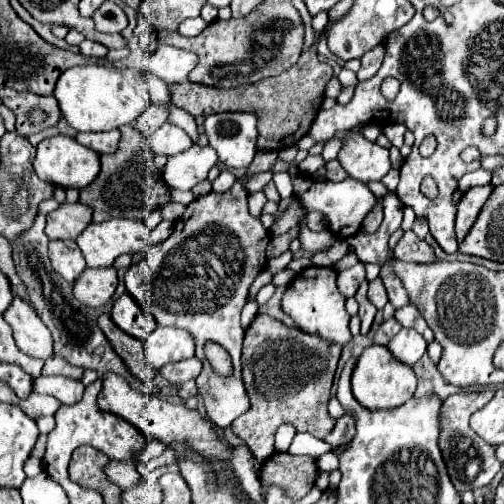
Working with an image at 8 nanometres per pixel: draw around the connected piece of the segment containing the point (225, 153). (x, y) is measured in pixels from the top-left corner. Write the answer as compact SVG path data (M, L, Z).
M224 112L206 116L204 122L210 146L226 168L248 168L256 154L256 116Z

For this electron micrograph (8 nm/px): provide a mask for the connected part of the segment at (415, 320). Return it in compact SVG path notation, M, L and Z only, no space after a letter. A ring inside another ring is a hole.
M406 304L406 306L398 308L396 314L394 314L394 318L396 318L402 326L410 326L410 328L418 330L418 332L426 338L426 342L432 342L432 340L434 340L434 334L432 334L432 330L428 328L426 320L422 318L422 314L420 314L412 304Z

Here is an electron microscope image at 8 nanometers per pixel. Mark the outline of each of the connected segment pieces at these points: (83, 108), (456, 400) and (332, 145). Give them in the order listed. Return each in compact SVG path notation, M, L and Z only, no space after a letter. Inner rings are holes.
M90 64L66 70L56 82L54 98L58 100L64 118L76 132L100 132L132 124L142 114L148 102L148 98L144 100L120 72Z
M494 390L486 392L458 392L442 400L442 412L440 412L440 436L438 436L438 448L442 452L442 458L446 462L450 480L454 488L462 494L466 490L478 490L482 486L488 486L490 480L500 470L500 462L496 458L496 446L486 444L474 430L468 426L468 420L474 410L488 404L494 396Z
M328 140L328 142L326 142L324 152L322 152L324 162L330 162L330 160L334 160L334 158L336 158L336 154L338 154L338 150L340 150L342 142L344 142L344 140Z

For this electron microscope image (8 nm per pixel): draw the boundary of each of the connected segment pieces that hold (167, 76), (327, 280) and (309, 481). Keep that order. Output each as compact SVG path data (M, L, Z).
M158 46L146 62L146 70L160 76L166 84L180 84L196 68L198 56L176 46Z
M310 266L296 274L296 278L290 282L282 296L282 310L288 314L300 330L308 334L318 334L330 342L336 344L346 344L350 342L352 334L348 330L350 316L344 308L344 296L338 292L336 286L336 270L334 268L322 268L322 266Z
M282 452L270 456L260 474L264 484L280 484L292 498L302 498L312 490L318 478L318 464L316 458L290 456Z

